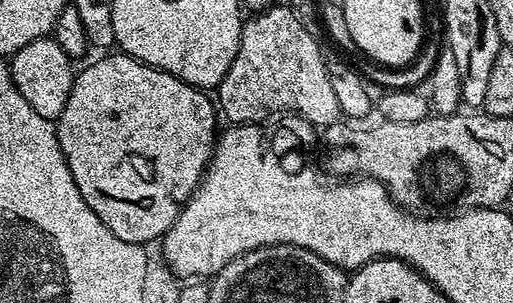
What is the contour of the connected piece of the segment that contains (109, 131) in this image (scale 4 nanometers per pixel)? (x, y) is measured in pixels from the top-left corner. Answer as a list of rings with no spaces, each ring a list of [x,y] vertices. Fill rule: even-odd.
[[[115,54],[108,55],[105,59],[96,59],[89,67],[84,67],[81,71],[79,68],[75,72],[70,97],[66,101],[66,109],[62,109],[56,123],[56,136],[60,142],[62,153],[66,157],[66,165],[70,165],[74,185],[78,185],[78,193],[82,193],[86,205],[90,205],[90,209],[94,209],[94,213],[98,213],[98,217],[104,222],[106,229],[110,229],[110,233],[114,233],[114,237],[118,237],[127,243],[149,245],[148,243],[154,242],[155,239],[157,242],[174,225],[174,221],[180,215],[181,207],[188,202],[188,198],[196,191],[201,176],[207,170],[211,153],[218,138],[218,126],[216,127],[218,111],[213,100],[211,103],[204,96],[207,94],[201,88],[192,87],[186,81],[182,81],[170,73],[148,67],[145,63],[139,63],[138,60],[131,59],[129,55]]]

